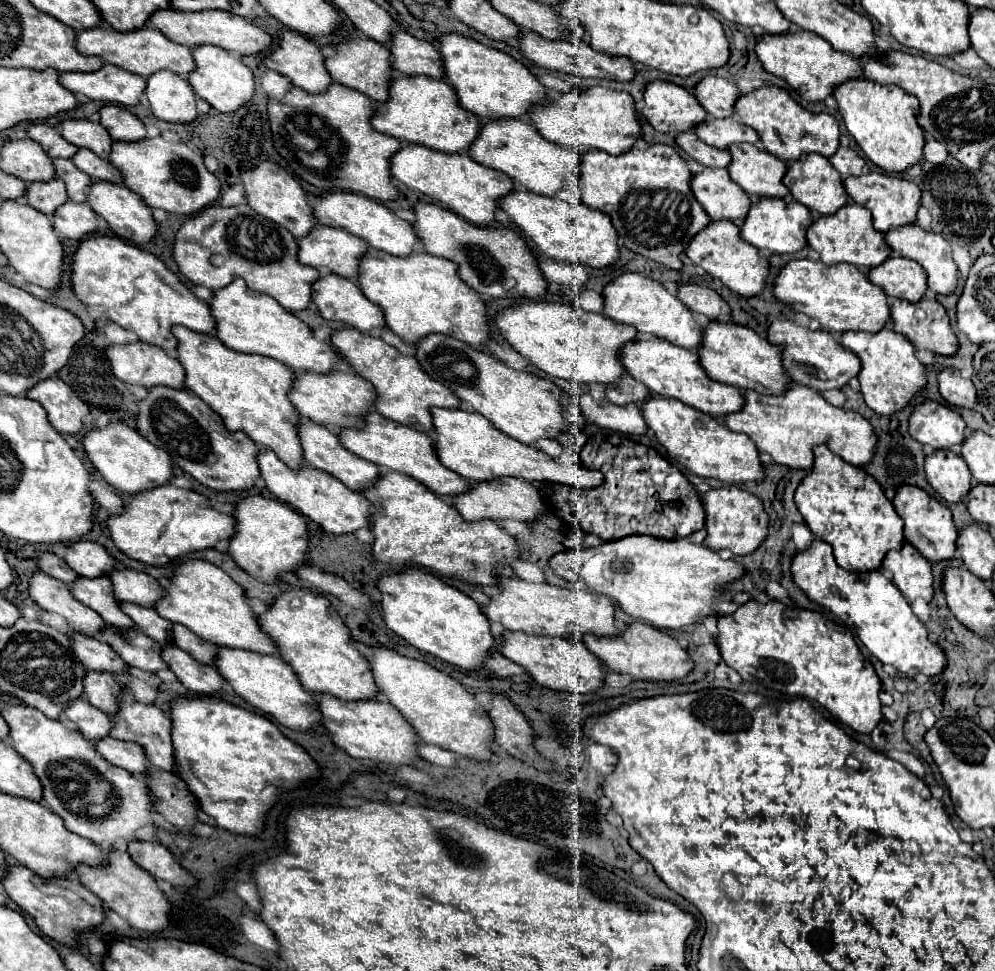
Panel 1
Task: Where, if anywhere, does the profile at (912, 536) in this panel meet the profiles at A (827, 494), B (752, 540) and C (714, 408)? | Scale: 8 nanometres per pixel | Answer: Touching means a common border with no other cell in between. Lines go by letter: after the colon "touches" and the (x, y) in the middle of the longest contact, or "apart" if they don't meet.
A: touches (901, 519)
B: apart
C: apart

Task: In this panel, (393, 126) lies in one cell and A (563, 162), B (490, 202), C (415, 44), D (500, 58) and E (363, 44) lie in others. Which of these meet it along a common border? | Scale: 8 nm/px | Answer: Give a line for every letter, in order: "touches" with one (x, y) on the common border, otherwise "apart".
A: touches (475, 136)
B: touches (433, 148)
C: touches (420, 74)
D: touches (459, 102)
E: touches (387, 91)

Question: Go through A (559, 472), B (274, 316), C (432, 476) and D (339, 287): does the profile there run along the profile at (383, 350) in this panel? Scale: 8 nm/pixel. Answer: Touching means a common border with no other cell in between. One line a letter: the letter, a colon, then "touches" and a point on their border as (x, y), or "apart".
A: touches (439, 407)
B: touches (334, 349)
C: touches (400, 423)
D: touches (358, 329)

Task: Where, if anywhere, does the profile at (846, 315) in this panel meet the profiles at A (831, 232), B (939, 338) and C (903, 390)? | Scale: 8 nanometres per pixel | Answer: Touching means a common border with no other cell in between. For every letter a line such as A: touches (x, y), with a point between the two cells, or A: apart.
A: touches (842, 262)
B: touches (890, 311)
C: touches (864, 331)

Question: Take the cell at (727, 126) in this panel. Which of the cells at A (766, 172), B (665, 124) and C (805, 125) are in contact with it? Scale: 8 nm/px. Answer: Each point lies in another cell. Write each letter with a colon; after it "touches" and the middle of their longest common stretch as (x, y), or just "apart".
A: touches (742, 142)
B: touches (700, 123)
C: touches (748, 126)

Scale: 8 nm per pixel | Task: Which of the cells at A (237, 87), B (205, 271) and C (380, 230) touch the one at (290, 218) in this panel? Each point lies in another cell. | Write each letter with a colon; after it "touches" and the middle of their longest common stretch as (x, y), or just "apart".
A: apart
B: touches (270, 220)
C: touches (312, 212)

